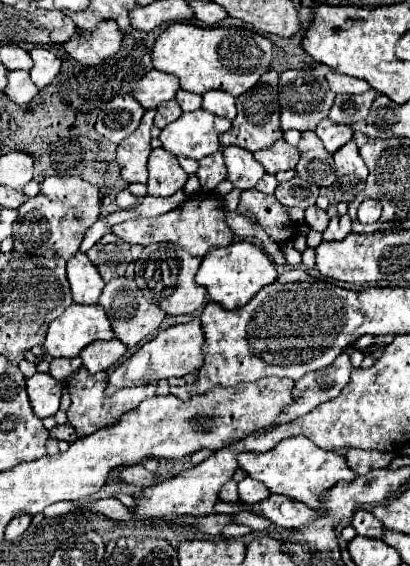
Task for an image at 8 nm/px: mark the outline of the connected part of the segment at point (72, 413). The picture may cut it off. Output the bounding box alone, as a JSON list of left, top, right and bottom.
[68,367,158,437]

